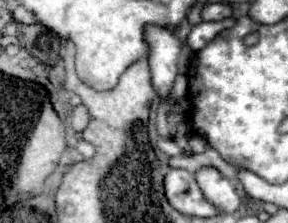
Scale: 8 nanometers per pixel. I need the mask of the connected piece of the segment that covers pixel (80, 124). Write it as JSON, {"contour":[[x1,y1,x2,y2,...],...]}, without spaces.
{"contour":[[83,105,75,107,75,109,73,109,73,117,71,117,71,125,73,125,73,129,75,129,77,133,81,133,81,131,87,127,87,121,89,121,89,113,87,113,87,109,85,109]]}

